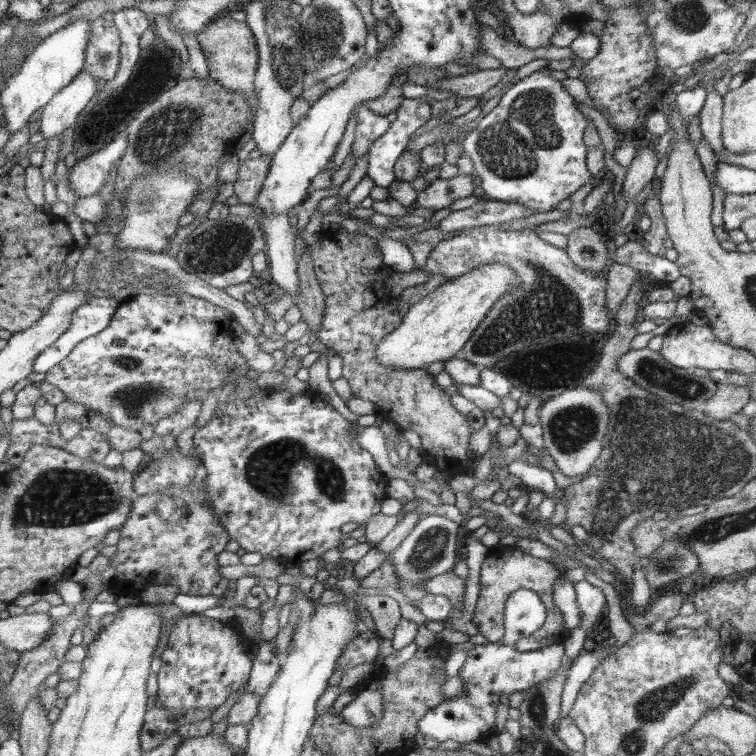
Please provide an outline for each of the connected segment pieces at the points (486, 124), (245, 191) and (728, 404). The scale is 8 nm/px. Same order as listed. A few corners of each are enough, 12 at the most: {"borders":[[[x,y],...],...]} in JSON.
{"borders":[[[539,70],[462,140],[484,199],[556,209],[586,118]],[[272,155],[245,159],[234,183],[241,204],[253,204]],[[720,384],[700,409],[727,421],[750,400],[749,384]]]}

